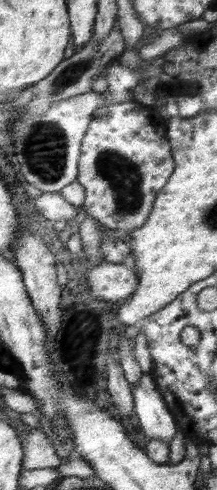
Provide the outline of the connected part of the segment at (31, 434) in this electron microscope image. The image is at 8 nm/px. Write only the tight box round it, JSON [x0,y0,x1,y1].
[18,426,61,471]

